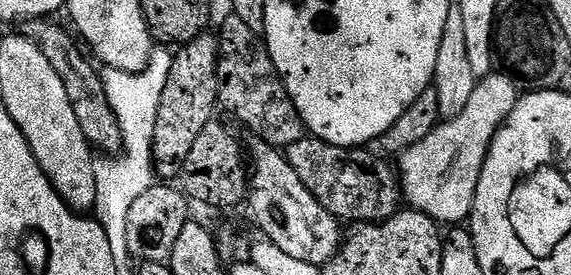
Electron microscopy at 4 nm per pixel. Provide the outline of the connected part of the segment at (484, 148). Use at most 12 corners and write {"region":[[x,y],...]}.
{"region":[[510,76],[478,78],[463,113],[401,152],[404,202],[464,224],[511,109]]}

